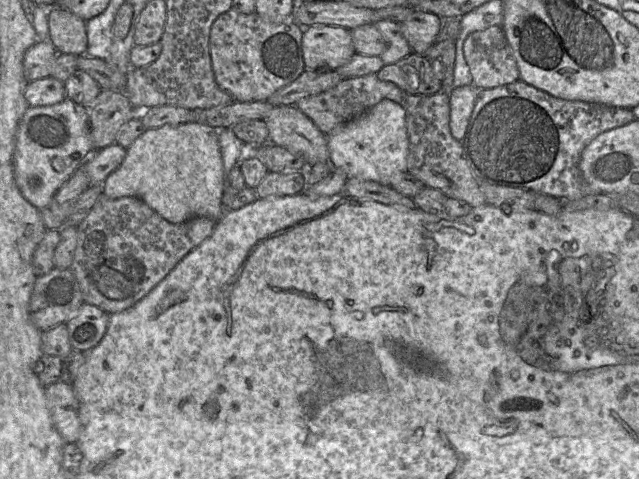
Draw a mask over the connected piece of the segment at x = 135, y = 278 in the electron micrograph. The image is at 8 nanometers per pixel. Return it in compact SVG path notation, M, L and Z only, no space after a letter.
M103 193L97 198L94 206L85 219L77 227L77 246L72 265L69 267L80 286L84 303L97 306L107 314L116 314L125 311L143 299L166 275L194 248L211 236L216 222L206 217L194 217L184 223L173 224L165 220L141 199L135 197L122 197L110 199Z

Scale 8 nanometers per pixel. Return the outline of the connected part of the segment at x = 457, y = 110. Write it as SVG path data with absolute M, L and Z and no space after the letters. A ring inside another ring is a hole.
M467 85L455 87L450 97L450 131L456 140L463 140L477 97L482 89Z

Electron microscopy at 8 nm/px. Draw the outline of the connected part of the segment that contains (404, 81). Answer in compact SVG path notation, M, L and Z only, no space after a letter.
M413 52L393 64L384 65L376 75L411 95L442 92L442 82L435 77L431 61Z

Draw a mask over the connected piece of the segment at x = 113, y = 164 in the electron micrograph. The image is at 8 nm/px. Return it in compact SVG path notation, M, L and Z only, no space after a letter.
M116 142L99 151L94 151L83 163L84 170L90 180L90 186L103 186L108 175L123 162L126 151L127 149Z

